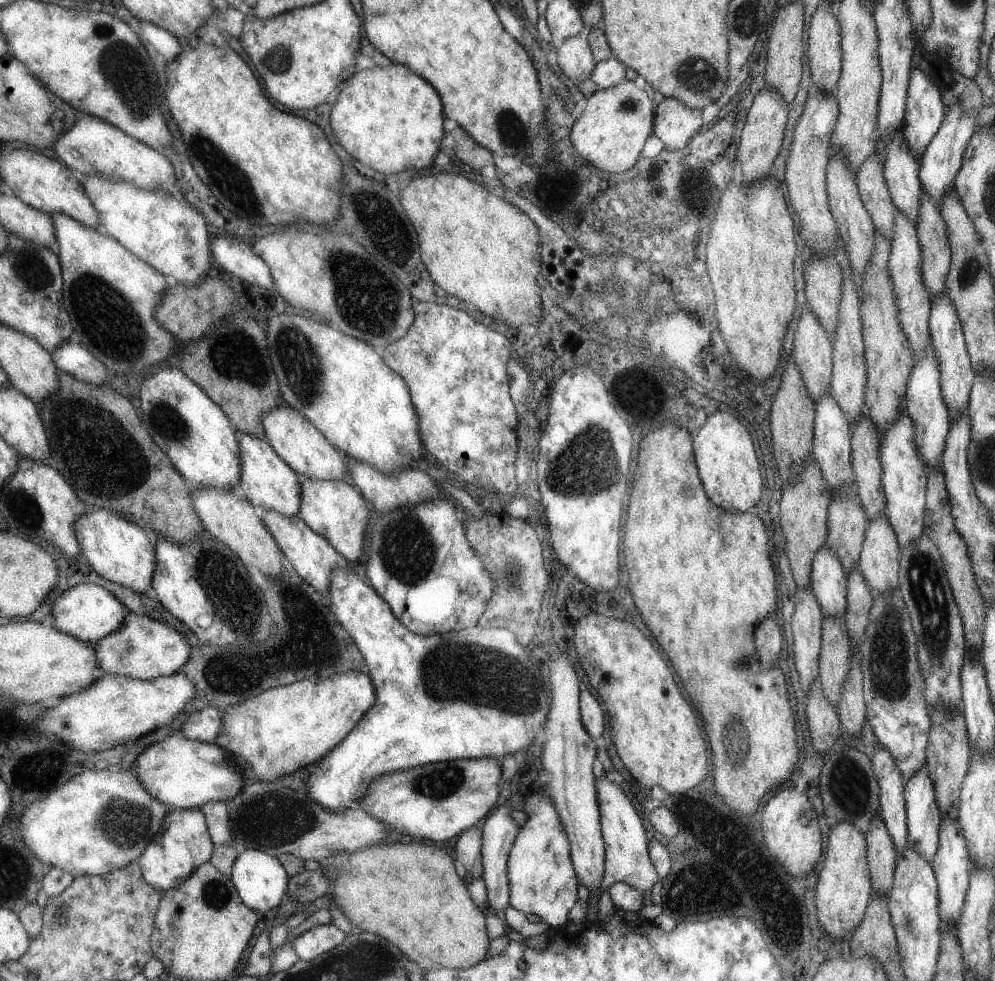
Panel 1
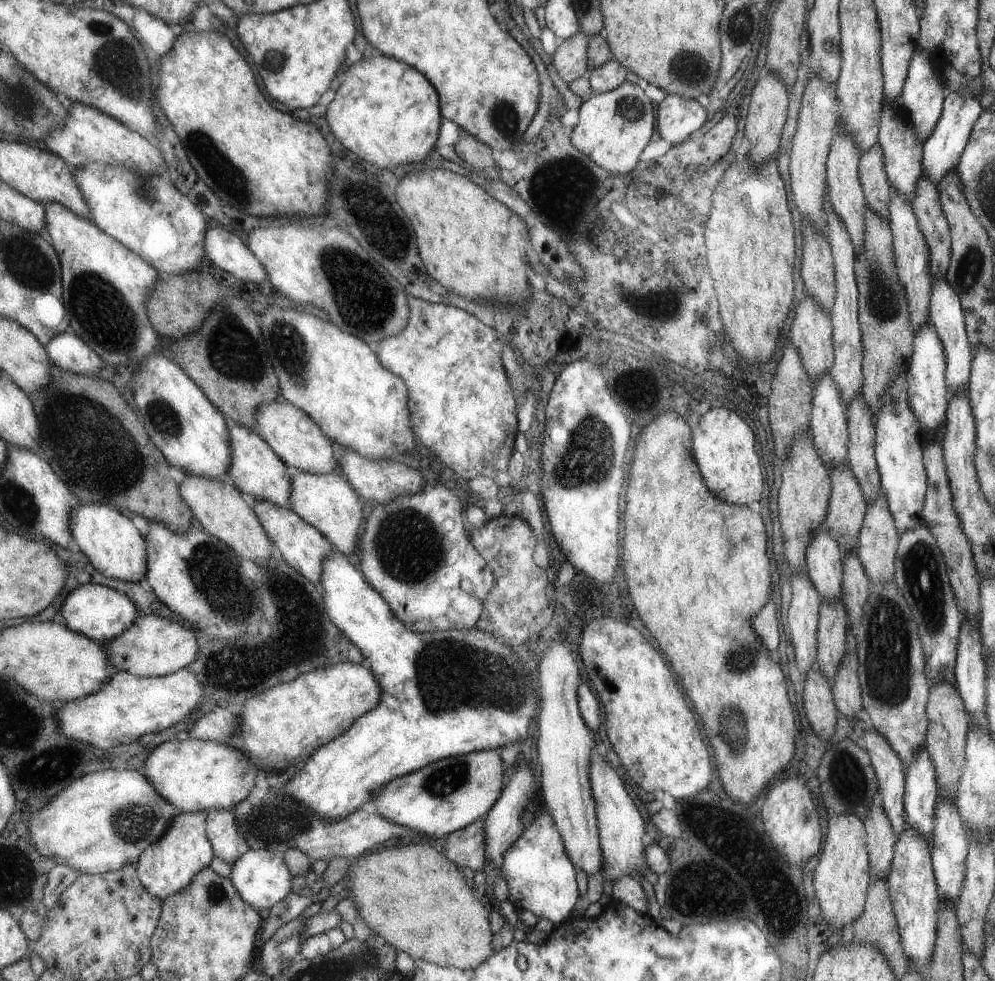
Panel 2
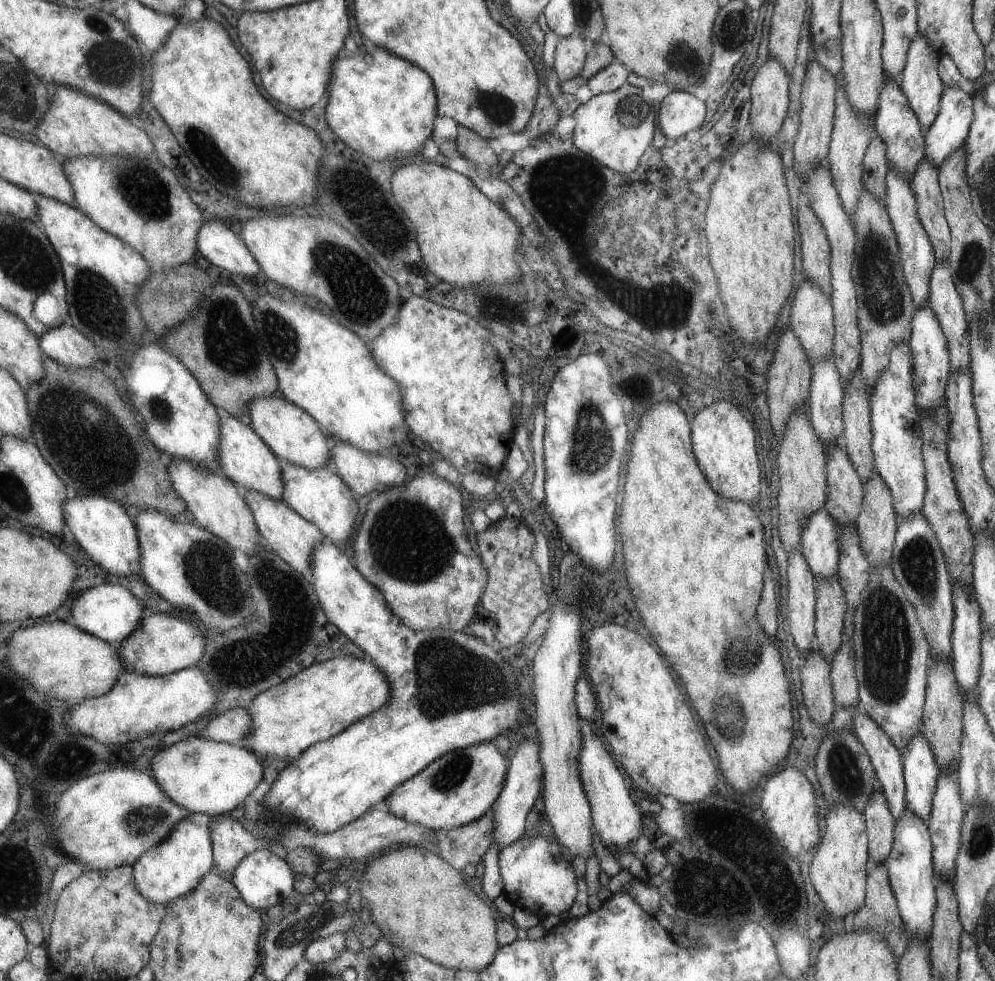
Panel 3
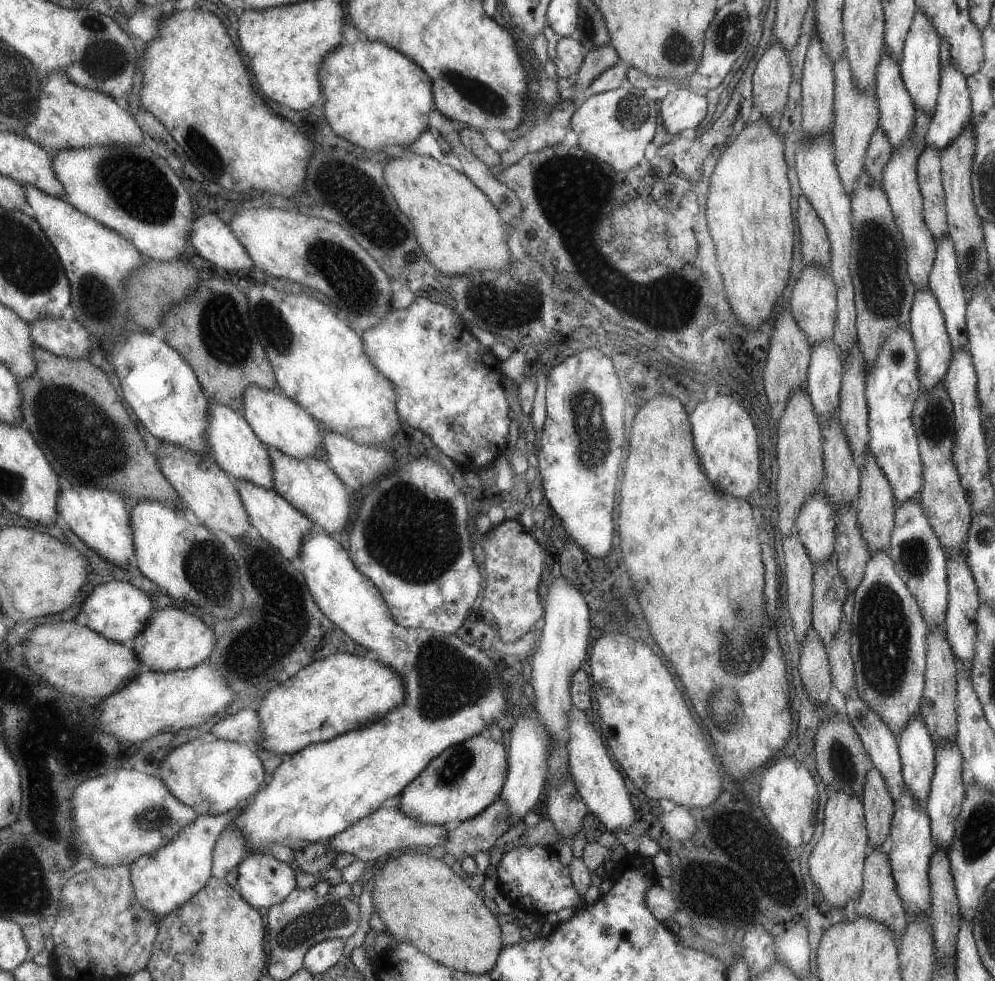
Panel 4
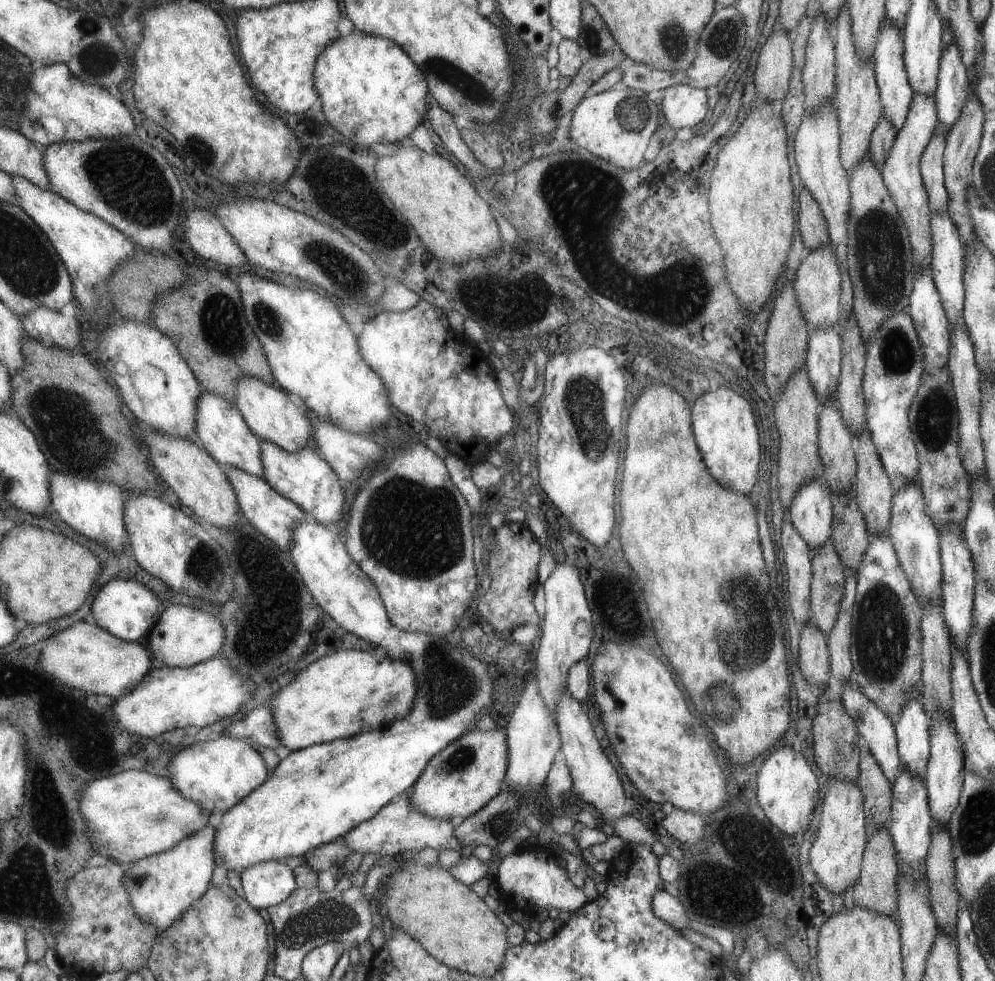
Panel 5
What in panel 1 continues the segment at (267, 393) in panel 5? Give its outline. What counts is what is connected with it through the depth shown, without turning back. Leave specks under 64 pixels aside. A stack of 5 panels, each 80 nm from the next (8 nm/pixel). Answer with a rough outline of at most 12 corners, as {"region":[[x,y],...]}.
{"region":[[291,406],[264,418],[266,440],[300,476],[343,480],[345,464]]}

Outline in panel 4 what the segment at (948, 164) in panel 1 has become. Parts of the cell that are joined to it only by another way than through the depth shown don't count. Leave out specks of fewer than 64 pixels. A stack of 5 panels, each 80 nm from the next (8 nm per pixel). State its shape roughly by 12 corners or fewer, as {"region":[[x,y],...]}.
{"region":[[955,68],[940,92],[924,138],[941,152],[968,124],[972,103]]}

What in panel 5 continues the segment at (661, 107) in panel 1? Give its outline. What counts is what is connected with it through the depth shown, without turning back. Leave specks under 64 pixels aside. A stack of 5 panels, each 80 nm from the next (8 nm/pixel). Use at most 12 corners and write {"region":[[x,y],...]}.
{"region":[[664,88],[663,130],[695,126],[707,114],[703,89]]}

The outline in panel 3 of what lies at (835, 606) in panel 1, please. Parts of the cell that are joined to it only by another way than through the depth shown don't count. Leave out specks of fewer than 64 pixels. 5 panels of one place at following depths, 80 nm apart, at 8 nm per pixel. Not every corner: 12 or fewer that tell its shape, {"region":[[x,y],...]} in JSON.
{"region":[[824,508],[799,551],[817,581],[837,574],[839,531]]}

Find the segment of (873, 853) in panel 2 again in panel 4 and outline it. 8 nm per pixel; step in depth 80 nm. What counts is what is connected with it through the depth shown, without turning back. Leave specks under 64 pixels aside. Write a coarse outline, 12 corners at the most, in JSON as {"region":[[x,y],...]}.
{"region":[[873,766],[860,799],[871,850],[887,848],[895,805]]}

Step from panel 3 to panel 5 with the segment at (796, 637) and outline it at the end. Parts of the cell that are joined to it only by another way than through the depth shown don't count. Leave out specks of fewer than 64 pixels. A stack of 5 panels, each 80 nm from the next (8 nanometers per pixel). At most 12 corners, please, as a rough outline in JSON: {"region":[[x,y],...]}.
{"region":[[789,518],[779,536],[789,608],[803,626],[809,614],[811,549]]}

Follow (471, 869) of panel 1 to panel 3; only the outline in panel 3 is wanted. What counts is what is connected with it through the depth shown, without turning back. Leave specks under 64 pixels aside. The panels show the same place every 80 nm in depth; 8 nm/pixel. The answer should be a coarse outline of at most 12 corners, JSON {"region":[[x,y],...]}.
{"region":[[492,816],[449,829],[437,854],[457,870],[491,844]]}

